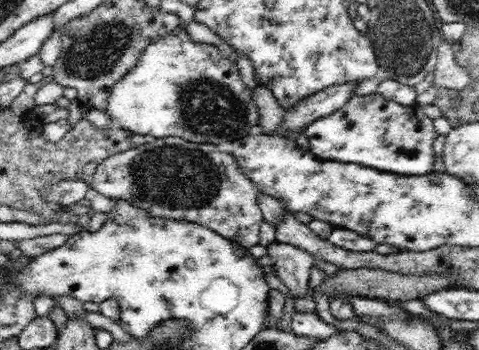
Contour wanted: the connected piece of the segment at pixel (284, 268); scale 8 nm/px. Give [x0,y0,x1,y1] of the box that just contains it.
[268,243,318,300]

